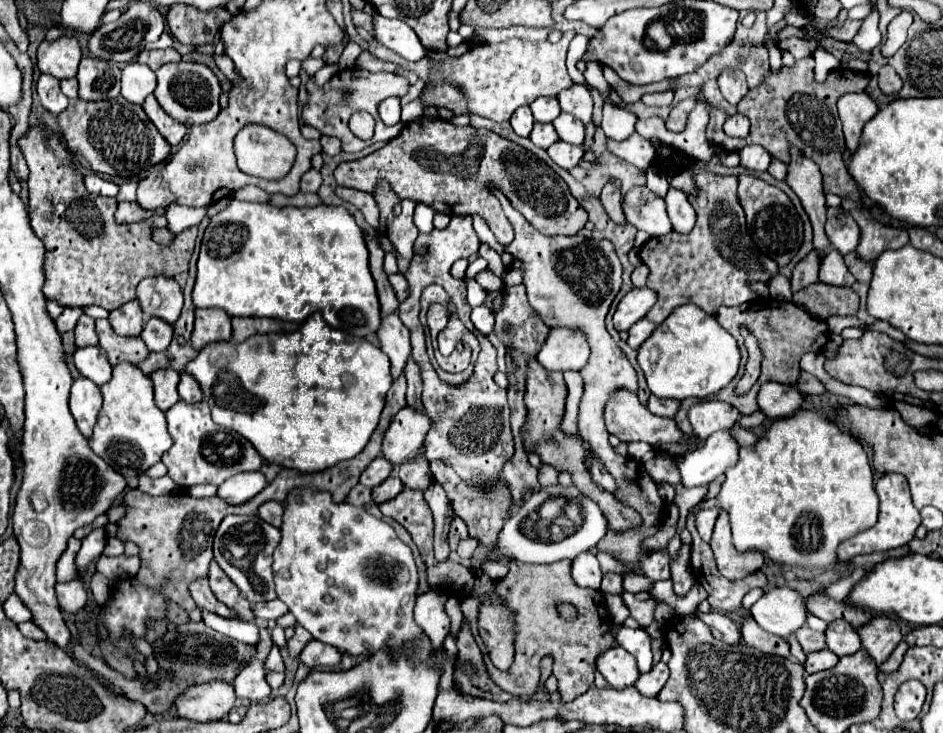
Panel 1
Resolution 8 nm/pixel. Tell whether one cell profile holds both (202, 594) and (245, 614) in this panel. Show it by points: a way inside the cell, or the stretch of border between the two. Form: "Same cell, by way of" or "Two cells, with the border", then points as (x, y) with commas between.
Two cells, with the border (208, 577), (211, 591), (213, 591), (215, 597), (221, 603), (227, 605), (236, 615), (236, 618)

